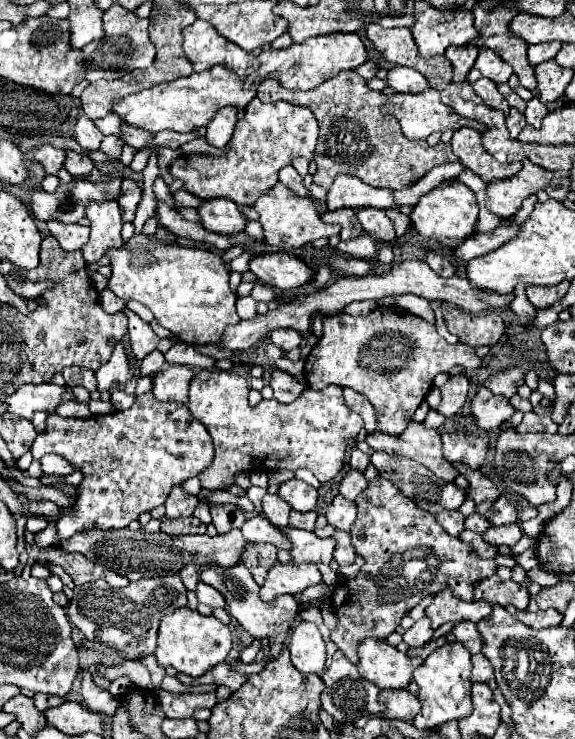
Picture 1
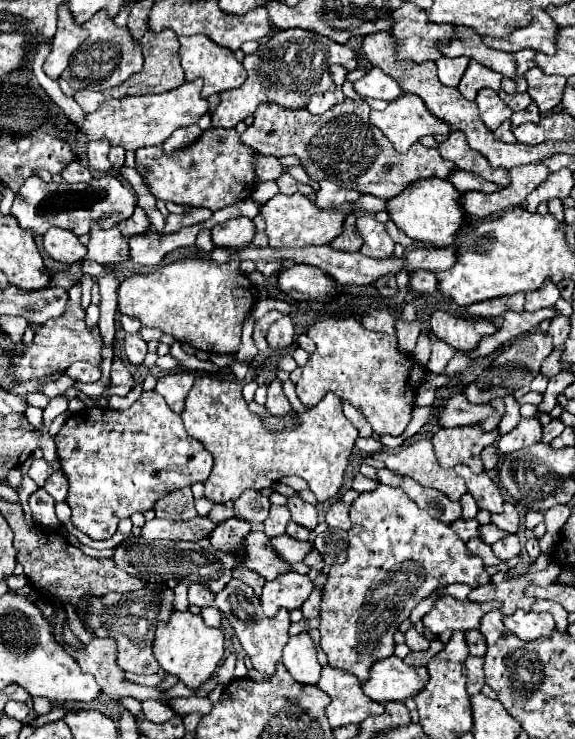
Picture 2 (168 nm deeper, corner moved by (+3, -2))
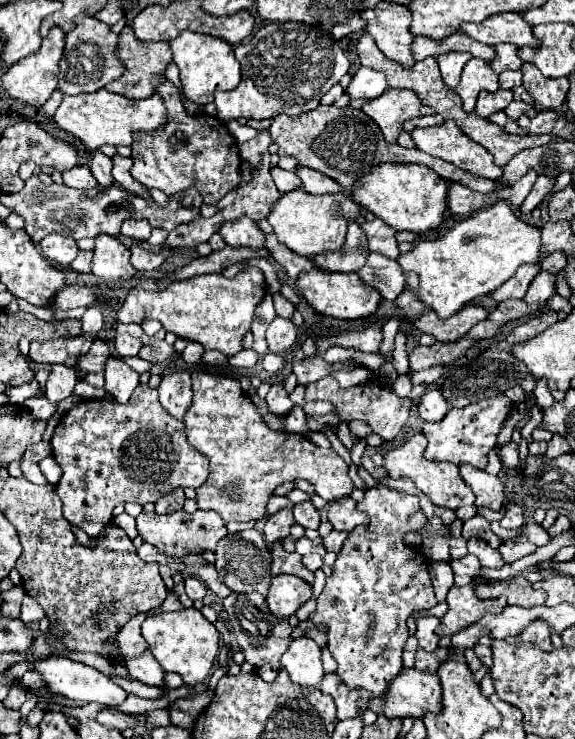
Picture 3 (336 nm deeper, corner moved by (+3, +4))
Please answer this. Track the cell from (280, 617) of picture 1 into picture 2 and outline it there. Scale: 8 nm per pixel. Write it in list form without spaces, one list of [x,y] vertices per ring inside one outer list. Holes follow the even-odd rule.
[[[231,579],[231,581],[217,593],[213,605],[229,619],[231,627],[235,629],[235,633],[237,633],[237,637],[239,637],[239,641],[241,641],[241,647],[243,647],[245,653],[251,657],[253,667],[255,667],[257,671],[263,671],[263,673],[273,675],[277,661],[281,661],[283,647],[285,647],[287,641],[289,641],[289,625],[291,625],[289,611],[287,611],[287,609],[279,609],[275,617],[265,617],[263,611],[261,611],[259,597],[253,593],[253,589],[251,589],[247,583],[239,581],[239,579]]]

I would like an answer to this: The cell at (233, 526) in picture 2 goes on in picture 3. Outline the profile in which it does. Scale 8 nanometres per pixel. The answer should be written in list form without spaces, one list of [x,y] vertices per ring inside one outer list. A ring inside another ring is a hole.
[[[251,529],[251,541],[243,541],[239,537],[227,535],[223,541],[219,541],[215,551],[215,569],[223,583],[235,591],[235,593],[251,593],[257,591],[265,595],[269,591],[271,583],[271,553],[269,545],[263,539],[263,535],[255,529]]]

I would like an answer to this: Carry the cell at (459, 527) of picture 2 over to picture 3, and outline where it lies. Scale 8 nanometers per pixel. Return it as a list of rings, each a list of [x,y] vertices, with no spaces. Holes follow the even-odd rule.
[[[475,515],[475,517],[471,517],[469,521],[463,523],[463,537],[465,537],[465,539],[469,539],[469,537],[481,537],[481,539],[485,539],[493,549],[497,549],[497,547],[501,545],[501,539],[489,529],[487,519],[481,517],[481,515]]]

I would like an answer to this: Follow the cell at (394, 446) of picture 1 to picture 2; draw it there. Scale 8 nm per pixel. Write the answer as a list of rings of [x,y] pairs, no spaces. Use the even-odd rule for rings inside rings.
[[[417,441],[399,453],[387,453],[375,459],[383,461],[387,469],[409,475],[425,487],[435,487],[443,491],[449,499],[459,501],[459,497],[467,491],[463,479],[453,469],[439,467],[431,441]]]

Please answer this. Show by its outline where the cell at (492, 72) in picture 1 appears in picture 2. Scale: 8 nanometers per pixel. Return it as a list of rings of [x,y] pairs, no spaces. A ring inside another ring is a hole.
[[[471,59],[457,89],[465,99],[473,101],[475,93],[483,87],[491,87],[493,91],[499,91],[501,89],[501,79],[503,79],[503,75],[499,75],[499,73],[491,71],[489,67],[483,67],[479,61]]]

